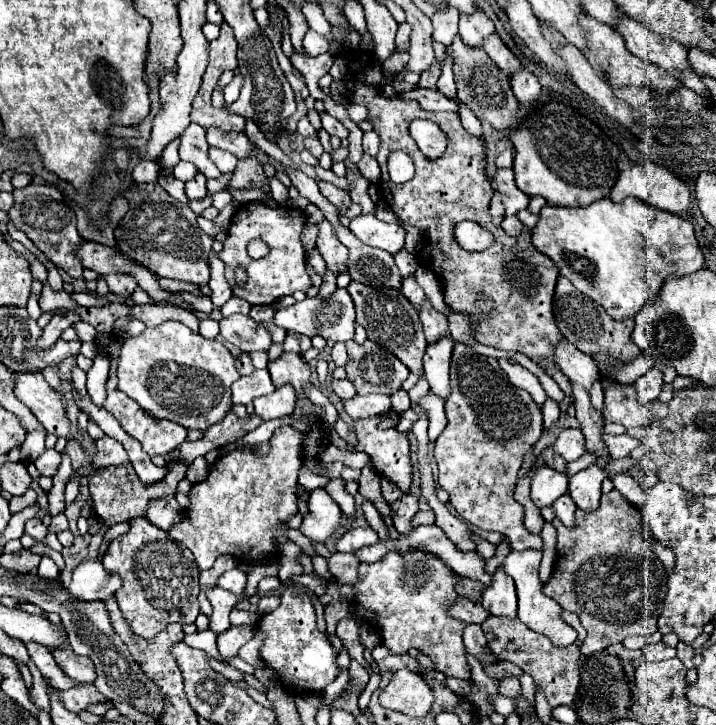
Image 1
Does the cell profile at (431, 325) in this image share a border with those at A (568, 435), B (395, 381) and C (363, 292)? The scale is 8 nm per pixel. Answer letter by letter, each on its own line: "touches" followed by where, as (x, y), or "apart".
A: apart
B: apart
C: touches (422, 326)

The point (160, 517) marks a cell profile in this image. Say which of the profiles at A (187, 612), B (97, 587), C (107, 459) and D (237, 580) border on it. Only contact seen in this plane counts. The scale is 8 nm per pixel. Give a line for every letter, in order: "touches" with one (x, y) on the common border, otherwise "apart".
A: touches (155, 524)
B: apart
C: apart
D: apart

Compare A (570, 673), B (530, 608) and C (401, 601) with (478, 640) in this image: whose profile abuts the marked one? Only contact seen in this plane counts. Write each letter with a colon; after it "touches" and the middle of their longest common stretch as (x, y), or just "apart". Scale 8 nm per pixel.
A: touches (488, 643)
B: apart
C: touches (462, 640)

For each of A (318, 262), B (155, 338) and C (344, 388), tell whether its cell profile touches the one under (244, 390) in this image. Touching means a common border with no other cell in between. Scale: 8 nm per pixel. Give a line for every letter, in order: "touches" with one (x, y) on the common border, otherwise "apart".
A: apart
B: touches (231, 390)
C: apart

